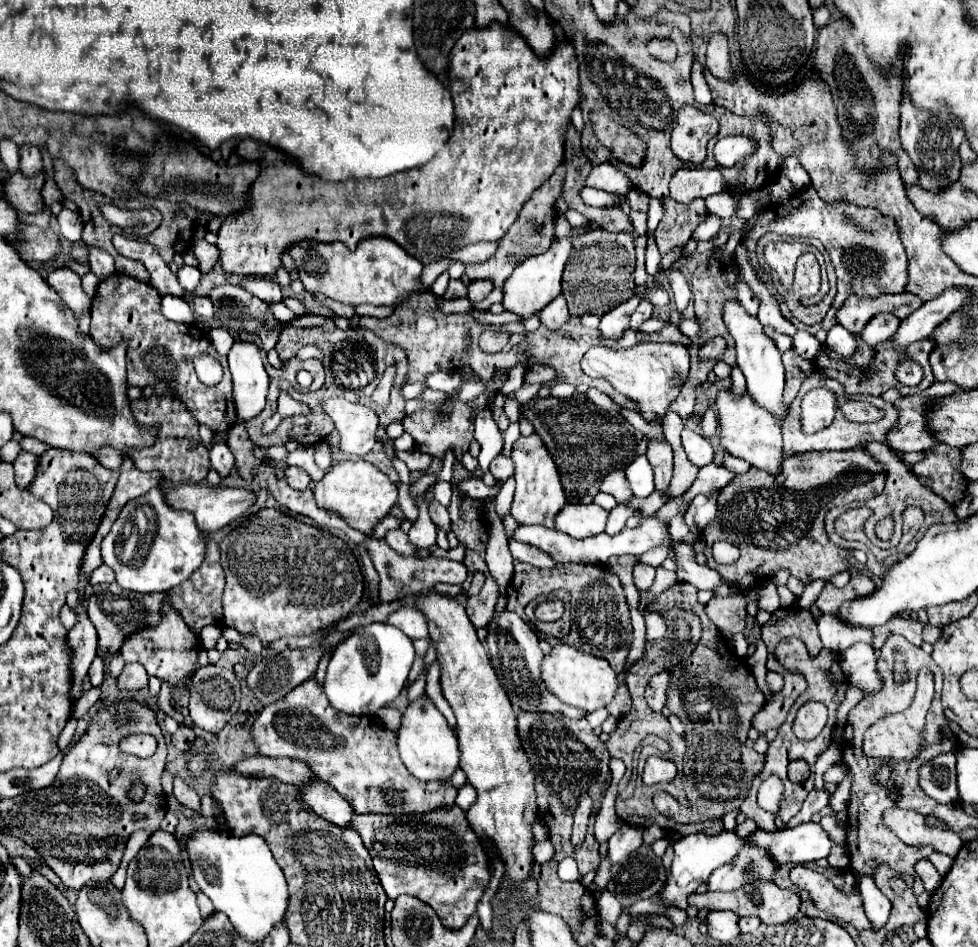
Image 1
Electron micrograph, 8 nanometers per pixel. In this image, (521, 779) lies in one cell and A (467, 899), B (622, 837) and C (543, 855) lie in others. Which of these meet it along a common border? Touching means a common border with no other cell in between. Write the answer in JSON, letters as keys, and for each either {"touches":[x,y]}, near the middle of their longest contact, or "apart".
{"A":{"touches":[470,825]},"B":"apart","C":{"touches":[532,855]}}

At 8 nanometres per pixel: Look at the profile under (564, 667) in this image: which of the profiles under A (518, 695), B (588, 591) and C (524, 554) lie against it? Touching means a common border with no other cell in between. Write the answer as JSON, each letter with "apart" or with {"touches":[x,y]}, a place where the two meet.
{"A":{"touches":[556,695]},"B":{"touches":[593,655]},"C":"apart"}

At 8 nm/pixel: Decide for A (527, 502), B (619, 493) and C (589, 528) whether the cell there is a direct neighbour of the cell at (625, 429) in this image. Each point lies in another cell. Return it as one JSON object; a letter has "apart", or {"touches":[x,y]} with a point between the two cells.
{"A":{"touches":[555,464]},"B":{"touches":[607,475]},"C":{"touches":[580,502]}}

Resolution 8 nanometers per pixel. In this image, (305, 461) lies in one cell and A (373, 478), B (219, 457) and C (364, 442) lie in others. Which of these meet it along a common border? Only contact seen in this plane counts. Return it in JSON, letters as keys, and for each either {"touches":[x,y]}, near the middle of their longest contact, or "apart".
{"A":{"touches":[319,479]},"B":"apart","C":"apart"}

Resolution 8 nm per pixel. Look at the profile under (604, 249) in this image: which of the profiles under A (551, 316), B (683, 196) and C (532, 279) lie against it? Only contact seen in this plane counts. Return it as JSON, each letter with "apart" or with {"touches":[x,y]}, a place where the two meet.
{"A":{"touches":[566,303]},"B":"apart","C":{"touches":[570,253]}}

